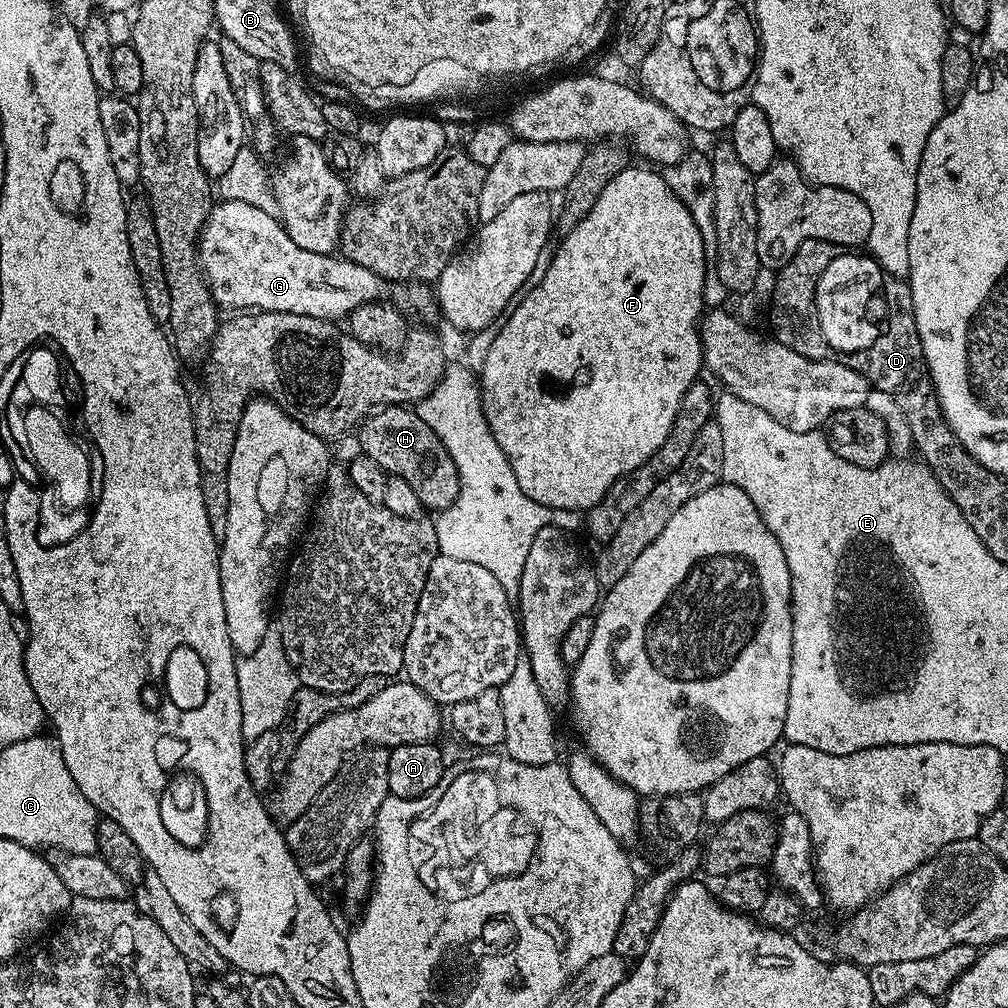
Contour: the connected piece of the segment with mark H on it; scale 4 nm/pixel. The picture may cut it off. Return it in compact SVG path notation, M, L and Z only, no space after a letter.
M385 405L364 418L357 434L359 451L373 458L387 475L406 480L425 509L439 512L456 500L460 480L454 462L417 411L403 405Z

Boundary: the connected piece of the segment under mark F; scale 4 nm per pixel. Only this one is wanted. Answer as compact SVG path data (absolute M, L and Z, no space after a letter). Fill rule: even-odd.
M629 166L621 170L624 180L619 180L616 176L602 190L589 216L571 233L563 237L564 248L558 249L556 259L549 262L548 269L540 280L541 288L531 289L527 293L527 296L532 299L532 308L536 308L537 298L543 296L568 304L564 306L572 315L572 376L580 376L580 392L572 392L572 396L568 396L564 404L548 404L548 408L560 408L560 420L552 420L552 424L532 424L532 432L528 432L528 420L524 420L524 432L520 432L520 420L516 420L516 432L500 432L500 437L497 438L498 446L508 455L512 476L518 482L522 494L532 496L534 503L543 506L564 504L568 512L578 511L580 504L581 509L584 510L600 504L606 490L610 490L610 486L614 486L616 480L621 480L629 472L642 466L647 457L654 455L660 449L662 442L666 440L666 434L670 434L674 414L678 414L682 394L686 394L689 386L699 377L696 375L702 372L704 356L698 325L702 319L700 307L704 304L703 235L705 233L695 225L690 210L677 198L670 186L656 188L656 180L648 180L648 175L652 171L653 169L648 166L641 168ZM576 348L580 348L580 364L576 364Z

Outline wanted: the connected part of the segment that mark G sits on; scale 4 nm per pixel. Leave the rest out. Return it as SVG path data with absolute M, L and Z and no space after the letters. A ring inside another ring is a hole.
M221 199L213 207L208 221L200 230L198 255L204 281L208 283L208 289L221 309L282 311L334 322L351 315L353 310L362 308L366 303L377 301L384 287L382 279L365 267L332 254L315 254L314 251L294 246L294 238L286 234L283 224L275 215L246 202Z

